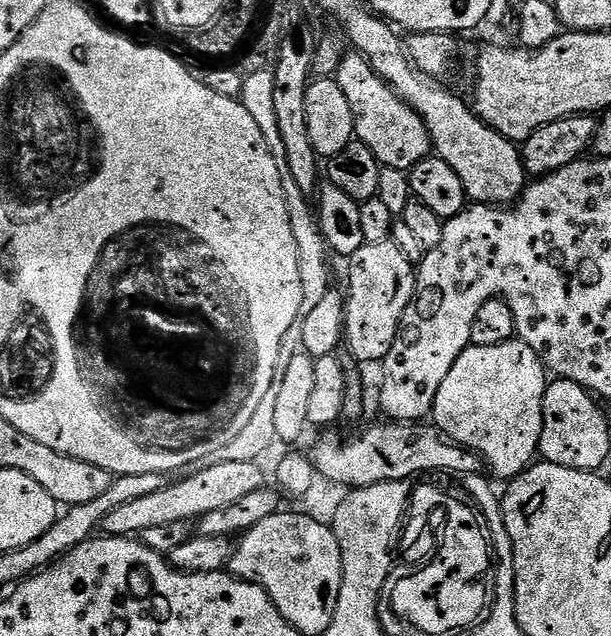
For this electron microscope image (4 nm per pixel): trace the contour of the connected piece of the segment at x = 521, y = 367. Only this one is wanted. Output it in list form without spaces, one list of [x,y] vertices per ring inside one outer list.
[[[514,339],[507,343],[499,343],[495,347],[479,347],[470,345],[455,359],[455,367],[447,371],[447,379],[443,379],[443,387],[439,387],[439,395],[435,395],[431,421],[434,426],[454,445],[477,454],[482,462],[489,465],[488,472],[494,478],[512,479],[525,472],[534,464],[541,448],[541,432],[543,431],[543,395],[547,384],[547,370],[544,363],[527,347],[527,343]]]

